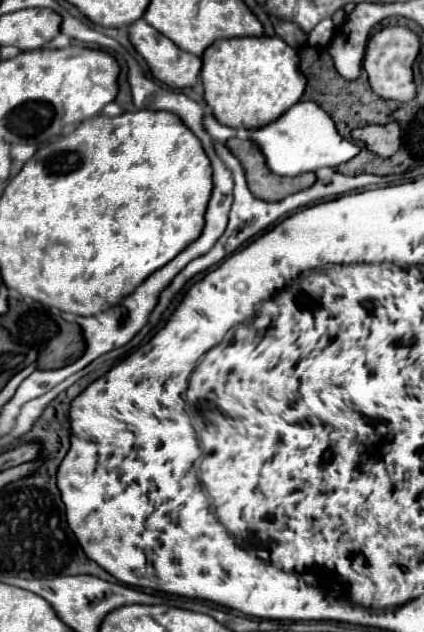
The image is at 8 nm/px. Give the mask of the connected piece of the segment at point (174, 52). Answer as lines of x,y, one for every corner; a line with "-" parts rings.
137,20
129,26
129,40
135,46
135,50
143,56
143,60
147,62
151,74
167,84
169,88
185,88
185,86
193,86
199,78
201,72
201,58
189,52
181,52
169,38
165,38
163,34
159,34
157,30
153,30
147,22

